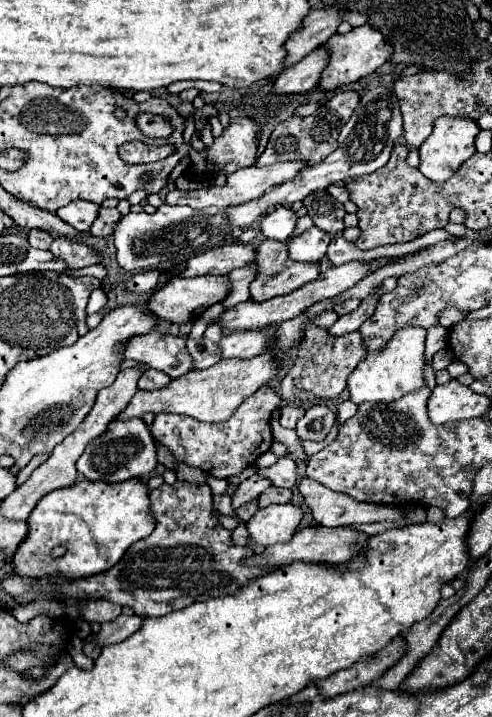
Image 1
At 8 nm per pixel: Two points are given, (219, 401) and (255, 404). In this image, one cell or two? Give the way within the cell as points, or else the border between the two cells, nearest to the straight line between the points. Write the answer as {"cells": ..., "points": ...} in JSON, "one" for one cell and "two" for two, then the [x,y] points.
{"cells":"two","points":[[155,416],[160,413],[175,413],[206,423],[224,422],[231,417],[231,414],[250,395],[256,393],[260,387],[268,385]]}

